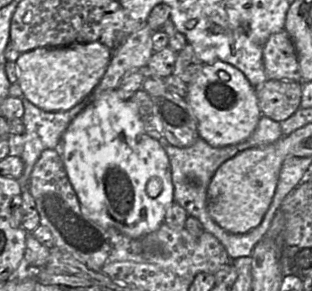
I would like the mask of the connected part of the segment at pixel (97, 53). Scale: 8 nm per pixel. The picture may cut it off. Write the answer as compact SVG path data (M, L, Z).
M100 42L64 47L36 48L21 53L16 64L24 98L47 112L67 111L92 94L102 80L113 55L112 49Z

